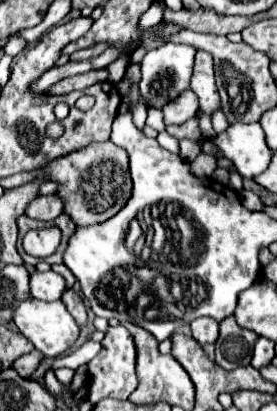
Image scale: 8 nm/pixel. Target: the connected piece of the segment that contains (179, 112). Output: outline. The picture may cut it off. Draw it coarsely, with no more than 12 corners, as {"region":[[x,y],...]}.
{"region":[[185,90],[177,102],[163,106],[165,124],[181,124],[195,118],[199,98]]}

